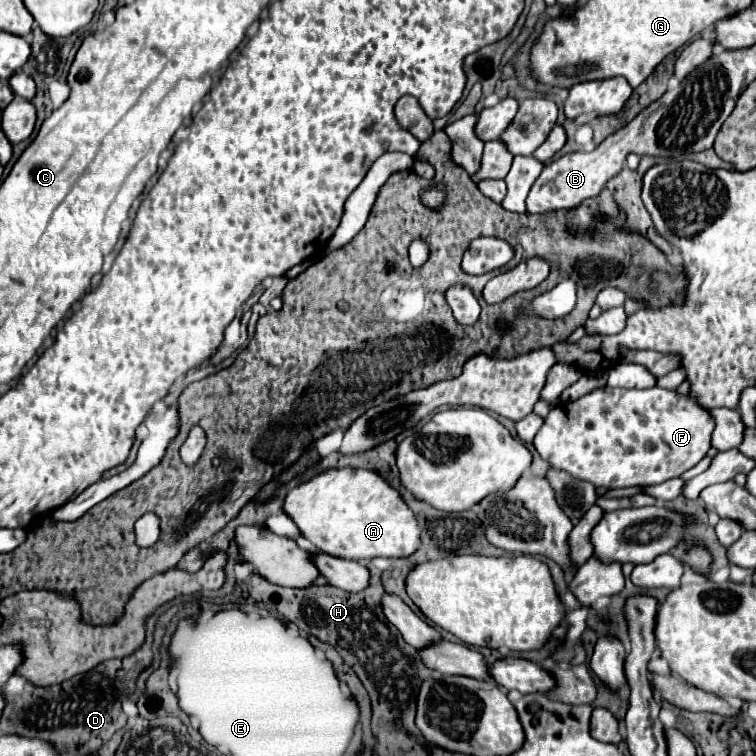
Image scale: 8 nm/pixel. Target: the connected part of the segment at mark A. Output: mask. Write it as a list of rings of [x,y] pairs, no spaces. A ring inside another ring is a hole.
[[[325,470],[289,488],[283,510],[317,550],[331,556],[347,560],[371,560],[377,556],[403,558],[419,548],[419,524],[415,524],[415,516],[403,504],[397,490],[371,470]]]

